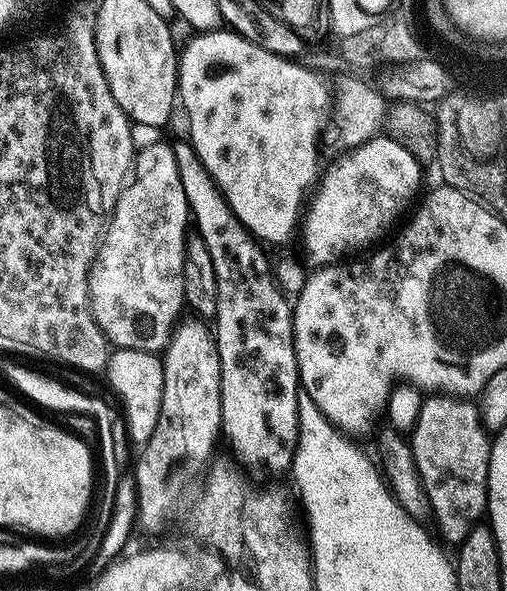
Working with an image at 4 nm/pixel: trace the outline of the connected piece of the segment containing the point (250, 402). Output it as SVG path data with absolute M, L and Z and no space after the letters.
M191 140L171 142L174 161L178 163L178 179L182 179L182 191L186 191L188 208L194 214L198 235L206 243L213 260L217 287L217 309L214 316L214 336L220 355L220 419L222 433L232 440L232 447L240 451L248 461L261 461L268 469L280 473L291 470L292 456L296 453L298 427L298 374L296 348L292 342L293 306L277 288L270 261L264 258L261 242L249 233L246 226L232 214L228 201L206 171L202 159L196 153Z

